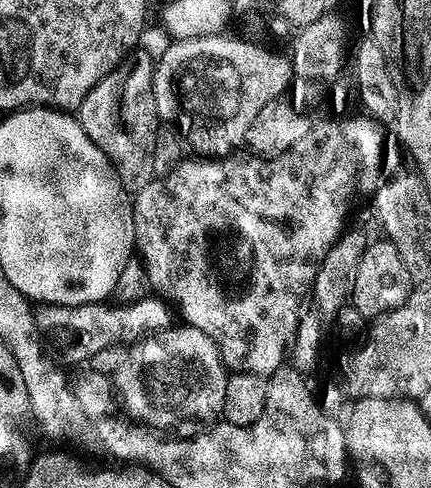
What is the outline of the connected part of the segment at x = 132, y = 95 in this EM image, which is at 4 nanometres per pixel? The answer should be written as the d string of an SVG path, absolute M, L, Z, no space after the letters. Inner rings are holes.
M129 54L111 68L99 82L86 94L86 98L78 109L80 125L89 138L97 144L106 154L108 161L112 163L113 170L118 174L122 186L130 194L141 192L155 177L154 158L157 145L161 143L160 138L160 112L156 109L156 95L158 89L154 78L153 57L136 56Z

